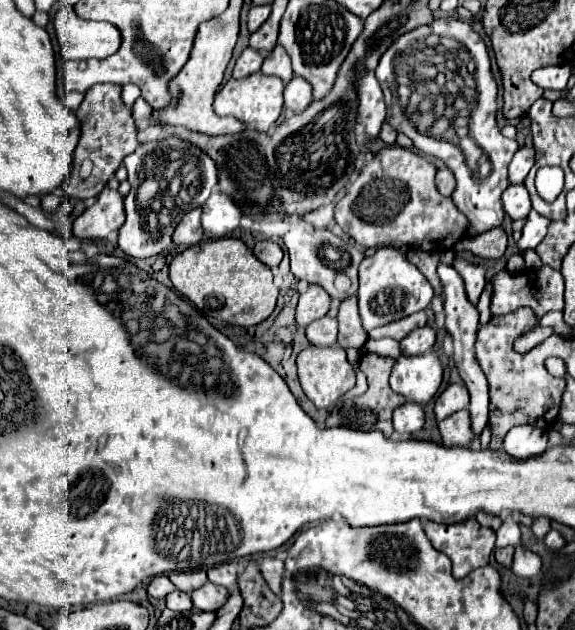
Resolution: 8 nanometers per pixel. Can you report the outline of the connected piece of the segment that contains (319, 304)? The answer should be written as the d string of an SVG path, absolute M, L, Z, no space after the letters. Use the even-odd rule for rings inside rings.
M311 285L307 293L299 295L297 315L295 315L297 325L307 327L311 321L325 317L329 311L329 303L331 303L329 293L319 285Z

